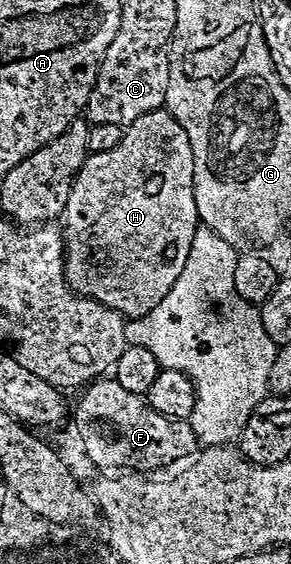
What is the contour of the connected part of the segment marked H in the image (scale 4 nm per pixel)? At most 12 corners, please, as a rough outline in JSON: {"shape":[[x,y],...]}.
{"shape":[[165,107],[91,153],[66,282],[127,319],[164,299],[200,226]]}

